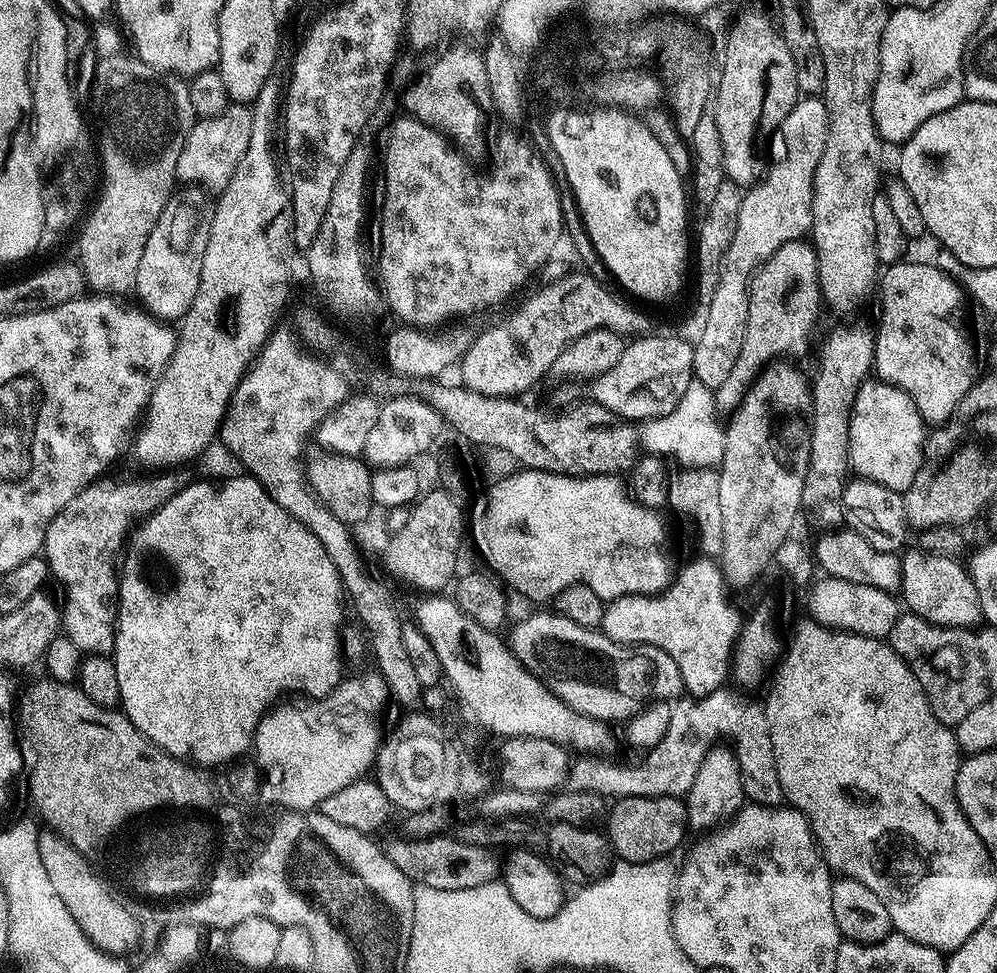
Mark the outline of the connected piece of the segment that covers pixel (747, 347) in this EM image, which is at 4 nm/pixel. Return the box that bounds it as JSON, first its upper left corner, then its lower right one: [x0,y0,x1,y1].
[714,238,820,414]

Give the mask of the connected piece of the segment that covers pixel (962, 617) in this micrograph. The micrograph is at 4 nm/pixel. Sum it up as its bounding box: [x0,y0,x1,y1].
[900,550,981,628]

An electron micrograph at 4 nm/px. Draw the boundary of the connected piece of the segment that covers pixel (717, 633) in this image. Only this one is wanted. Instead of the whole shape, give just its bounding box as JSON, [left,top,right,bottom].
[599,558,742,697]

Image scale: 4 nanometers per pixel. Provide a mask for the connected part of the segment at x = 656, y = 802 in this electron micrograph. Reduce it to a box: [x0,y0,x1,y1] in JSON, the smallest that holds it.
[606,796,689,862]

